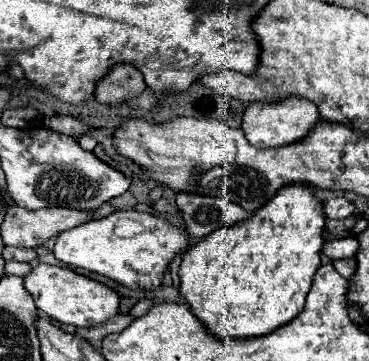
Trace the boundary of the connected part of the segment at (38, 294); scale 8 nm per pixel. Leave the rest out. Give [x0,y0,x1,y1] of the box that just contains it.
[24,264,120,328]

